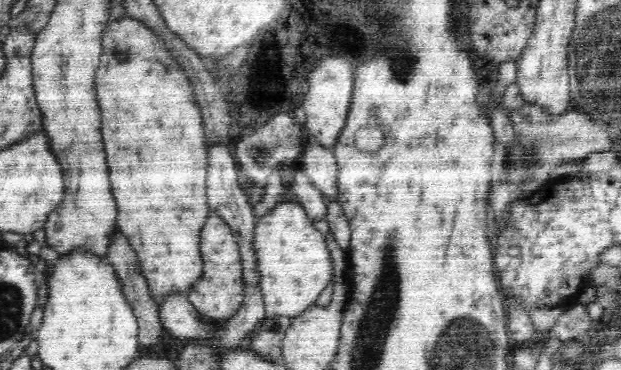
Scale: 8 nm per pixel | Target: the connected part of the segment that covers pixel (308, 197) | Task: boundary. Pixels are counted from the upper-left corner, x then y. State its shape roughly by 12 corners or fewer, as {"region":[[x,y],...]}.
{"region":[[301,164],[290,190],[311,220],[325,219],[327,201]]}

